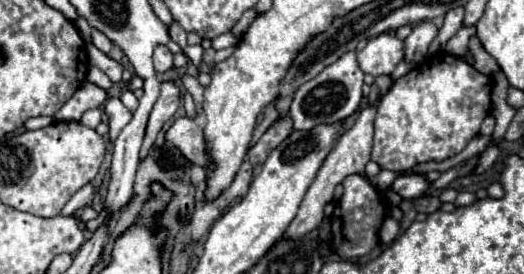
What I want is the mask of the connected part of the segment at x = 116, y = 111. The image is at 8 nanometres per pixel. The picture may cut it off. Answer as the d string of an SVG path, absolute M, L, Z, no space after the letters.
M108 98L106 104L104 104L104 112L108 116L108 126L110 126L110 142L114 142L120 134L120 130L130 122L132 114L130 110L120 102L120 98Z

